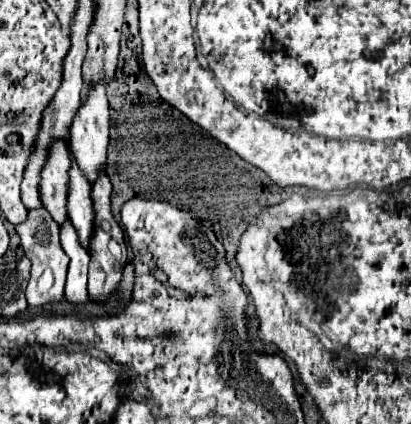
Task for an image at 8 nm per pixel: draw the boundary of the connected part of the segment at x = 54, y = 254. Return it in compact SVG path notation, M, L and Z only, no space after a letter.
M35 209L35 211L29 211L29 217L25 223L17 225L17 235L21 239L21 247L23 247L25 255L33 263L29 285L25 291L29 307L45 307L51 303L59 303L63 299L63 287L65 287L69 257L61 249L57 223L51 219L51 215L45 209Z

